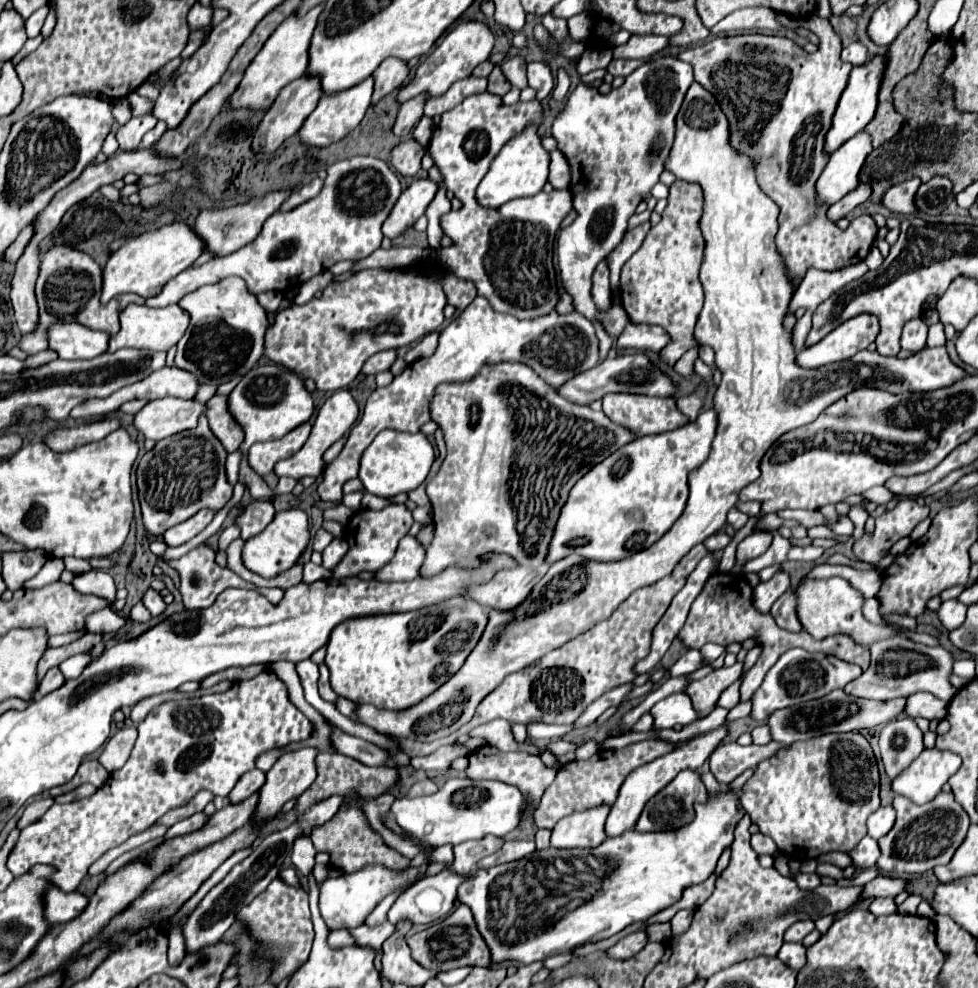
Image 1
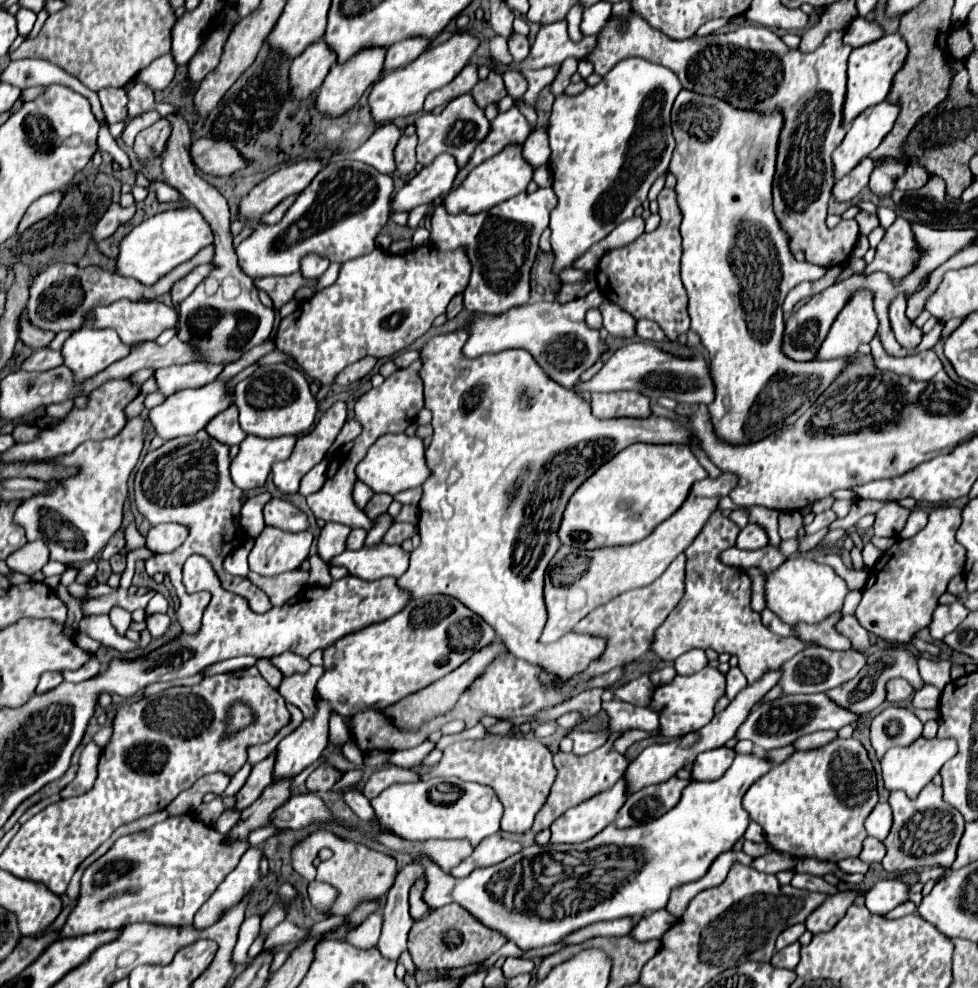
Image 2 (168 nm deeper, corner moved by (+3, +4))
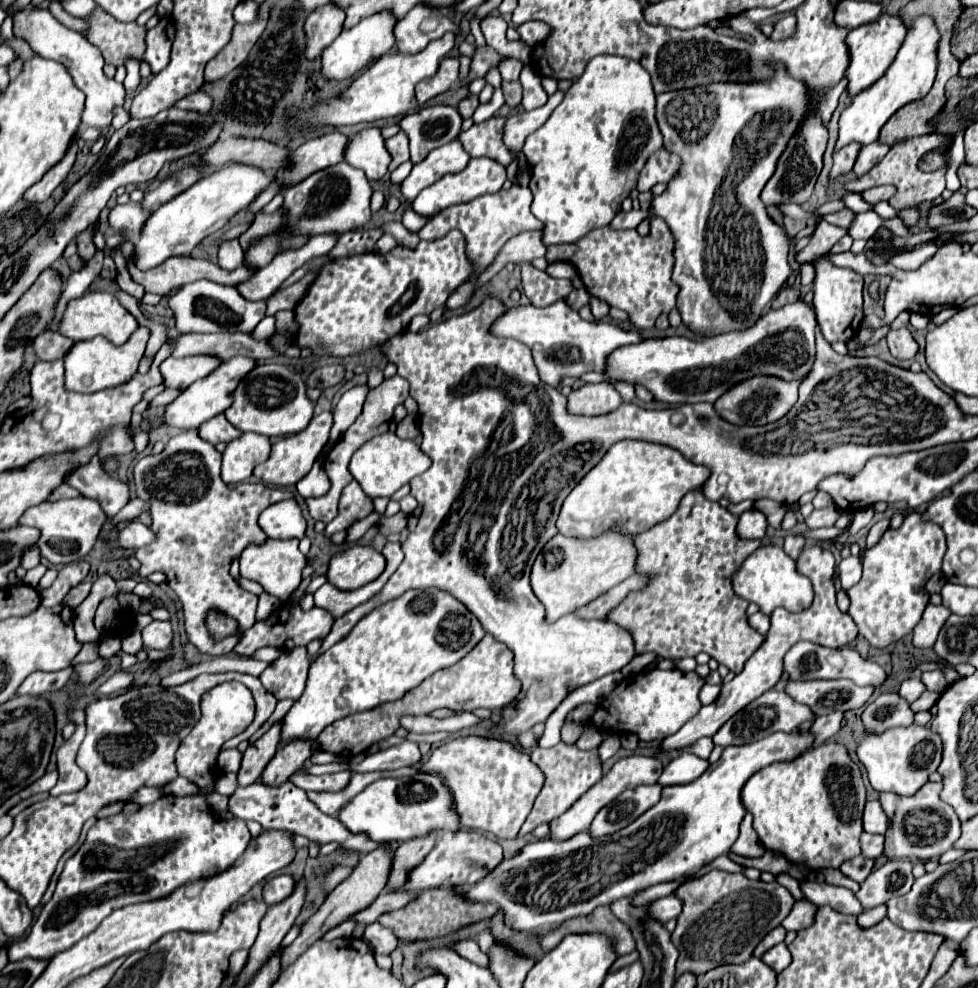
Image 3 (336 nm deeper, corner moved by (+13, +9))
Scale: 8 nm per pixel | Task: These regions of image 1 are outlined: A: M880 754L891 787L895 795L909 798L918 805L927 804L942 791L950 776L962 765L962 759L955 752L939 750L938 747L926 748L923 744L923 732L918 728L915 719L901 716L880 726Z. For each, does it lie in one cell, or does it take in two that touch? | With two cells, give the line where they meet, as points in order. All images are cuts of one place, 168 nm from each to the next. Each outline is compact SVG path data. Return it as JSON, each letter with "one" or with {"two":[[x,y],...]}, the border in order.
{"A":{"two":[[924,746],[922,751],[909,765],[891,781]]}}

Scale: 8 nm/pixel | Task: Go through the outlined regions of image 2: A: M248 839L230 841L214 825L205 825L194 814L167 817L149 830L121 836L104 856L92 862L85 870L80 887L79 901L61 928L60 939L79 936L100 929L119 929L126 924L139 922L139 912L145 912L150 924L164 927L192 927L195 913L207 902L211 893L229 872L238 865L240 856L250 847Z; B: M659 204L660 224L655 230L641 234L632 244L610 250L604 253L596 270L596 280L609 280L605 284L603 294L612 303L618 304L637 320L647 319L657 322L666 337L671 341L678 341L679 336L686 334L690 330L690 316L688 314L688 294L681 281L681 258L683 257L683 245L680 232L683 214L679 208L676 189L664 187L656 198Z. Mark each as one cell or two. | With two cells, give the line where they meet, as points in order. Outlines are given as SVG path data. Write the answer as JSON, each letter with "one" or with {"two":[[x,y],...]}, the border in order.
{"A":"one","B":"one"}

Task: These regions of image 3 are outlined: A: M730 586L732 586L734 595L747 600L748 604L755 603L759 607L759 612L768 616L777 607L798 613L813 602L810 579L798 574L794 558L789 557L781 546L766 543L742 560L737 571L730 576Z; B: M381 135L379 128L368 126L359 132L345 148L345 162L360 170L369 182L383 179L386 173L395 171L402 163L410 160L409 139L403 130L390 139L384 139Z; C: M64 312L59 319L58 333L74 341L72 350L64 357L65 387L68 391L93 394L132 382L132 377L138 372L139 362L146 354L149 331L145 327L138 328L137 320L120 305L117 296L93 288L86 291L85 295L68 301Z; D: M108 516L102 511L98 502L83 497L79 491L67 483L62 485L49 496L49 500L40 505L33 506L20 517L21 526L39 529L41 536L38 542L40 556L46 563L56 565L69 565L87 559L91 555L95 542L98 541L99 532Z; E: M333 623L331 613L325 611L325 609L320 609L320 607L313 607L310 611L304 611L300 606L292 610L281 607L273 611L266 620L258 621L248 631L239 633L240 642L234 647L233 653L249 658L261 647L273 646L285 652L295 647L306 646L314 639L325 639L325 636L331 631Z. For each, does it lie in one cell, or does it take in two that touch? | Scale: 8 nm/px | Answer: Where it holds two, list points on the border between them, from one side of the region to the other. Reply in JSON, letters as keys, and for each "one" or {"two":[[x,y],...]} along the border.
{"A":"one","B":{"two":[[384,139],[383,144],[391,157],[387,168],[388,171]]},"C":{"two":[[138,328],[118,345],[100,335],[87,341],[77,341],[74,343]]},"D":{"two":[[81,496],[65,498],[49,500]]},"E":"one"}

